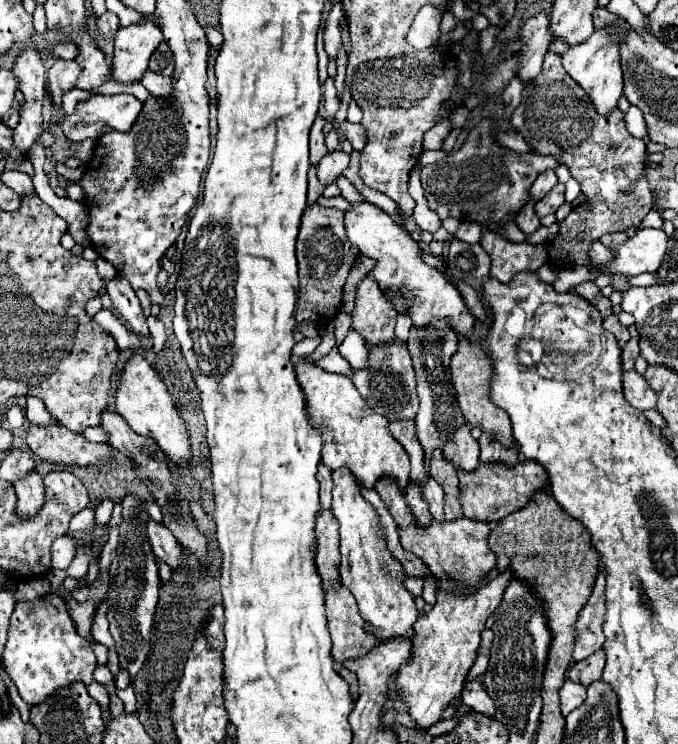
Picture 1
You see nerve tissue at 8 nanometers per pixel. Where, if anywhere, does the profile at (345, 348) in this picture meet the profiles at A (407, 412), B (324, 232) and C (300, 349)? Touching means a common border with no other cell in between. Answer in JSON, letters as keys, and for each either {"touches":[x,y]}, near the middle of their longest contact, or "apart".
{"A":{"touches":[366,364]},"B":"apart","C":"apart"}

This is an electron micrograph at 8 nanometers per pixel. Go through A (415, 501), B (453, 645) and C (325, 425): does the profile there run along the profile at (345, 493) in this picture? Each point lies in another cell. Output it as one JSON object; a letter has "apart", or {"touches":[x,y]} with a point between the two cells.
{"A":"apart","B":{"touches":[413,627]},"C":{"touches":[350,474]}}

